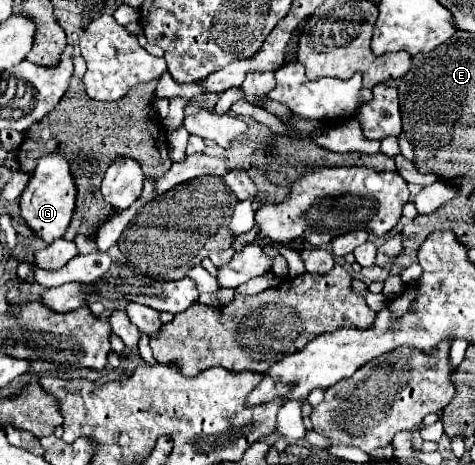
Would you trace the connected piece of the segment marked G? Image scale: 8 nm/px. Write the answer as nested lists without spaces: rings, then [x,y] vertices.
[[[62,152],[48,154],[38,160],[36,170],[32,172],[32,178],[26,186],[26,190],[20,196],[20,216],[24,222],[46,242],[64,236],[66,228],[70,226],[70,220],[74,216],[74,204],[76,204],[76,182],[70,172],[70,162]]]

